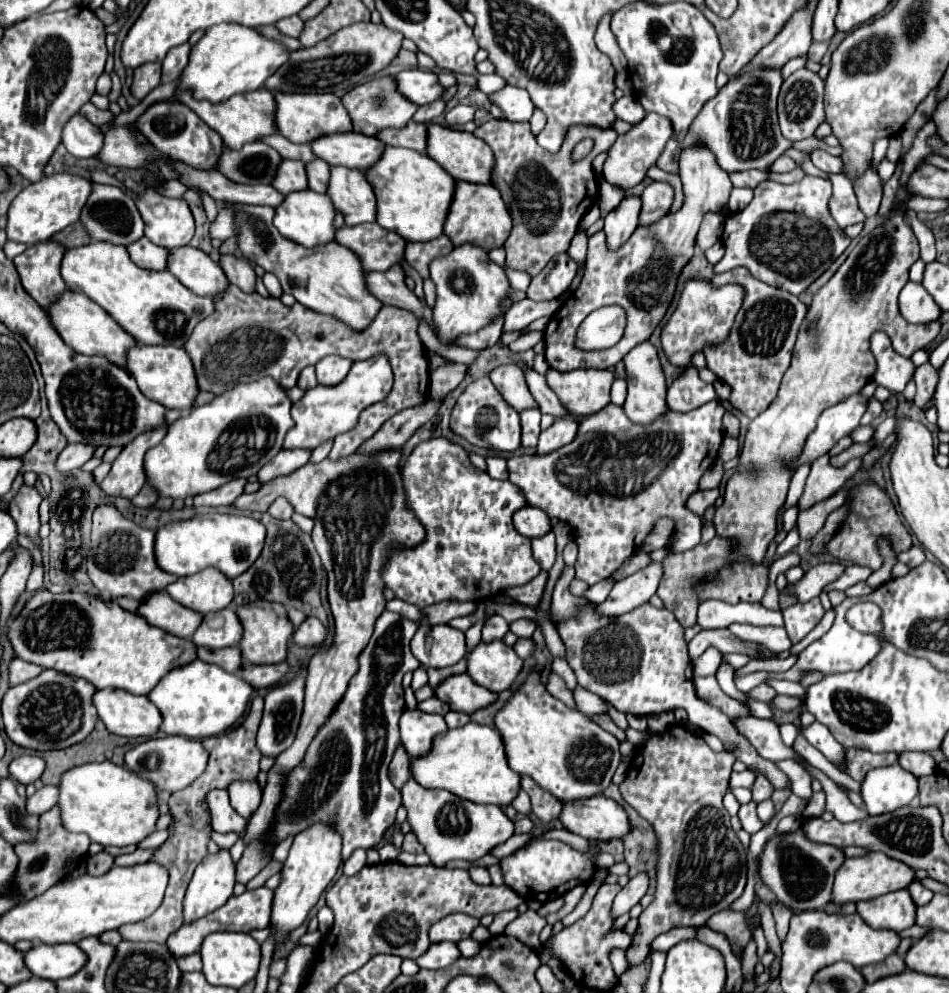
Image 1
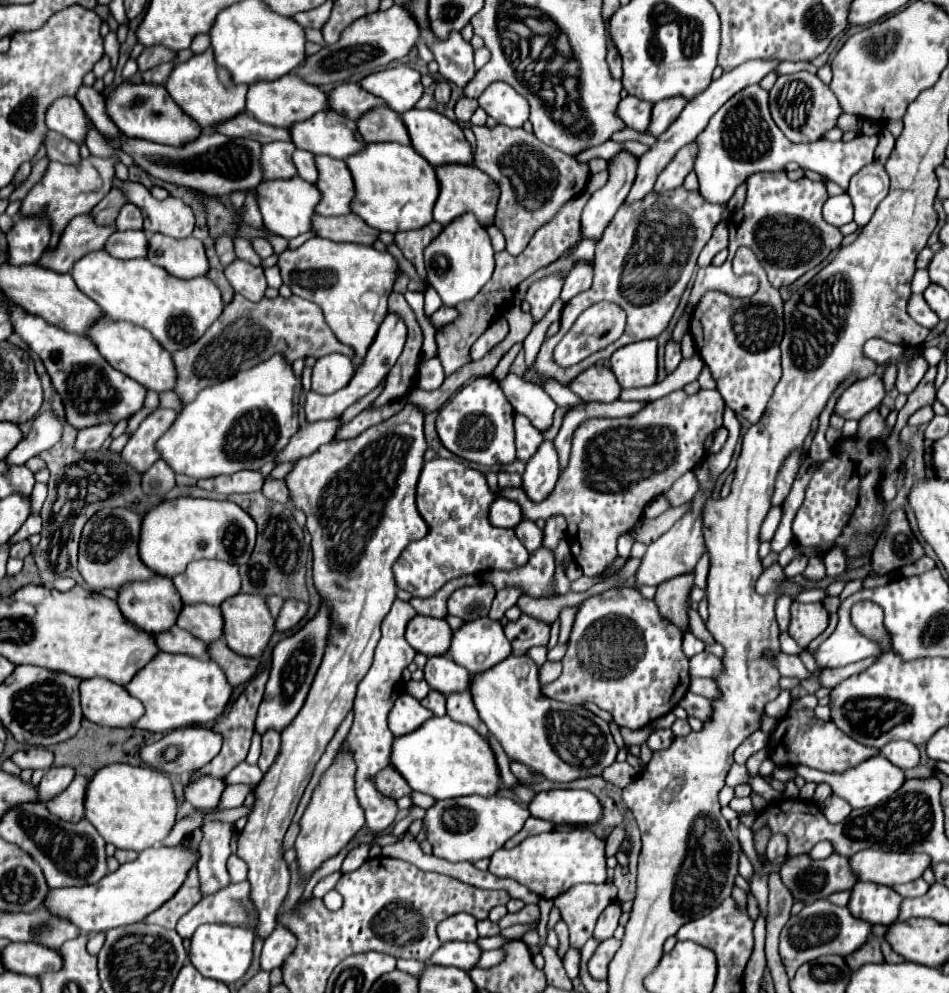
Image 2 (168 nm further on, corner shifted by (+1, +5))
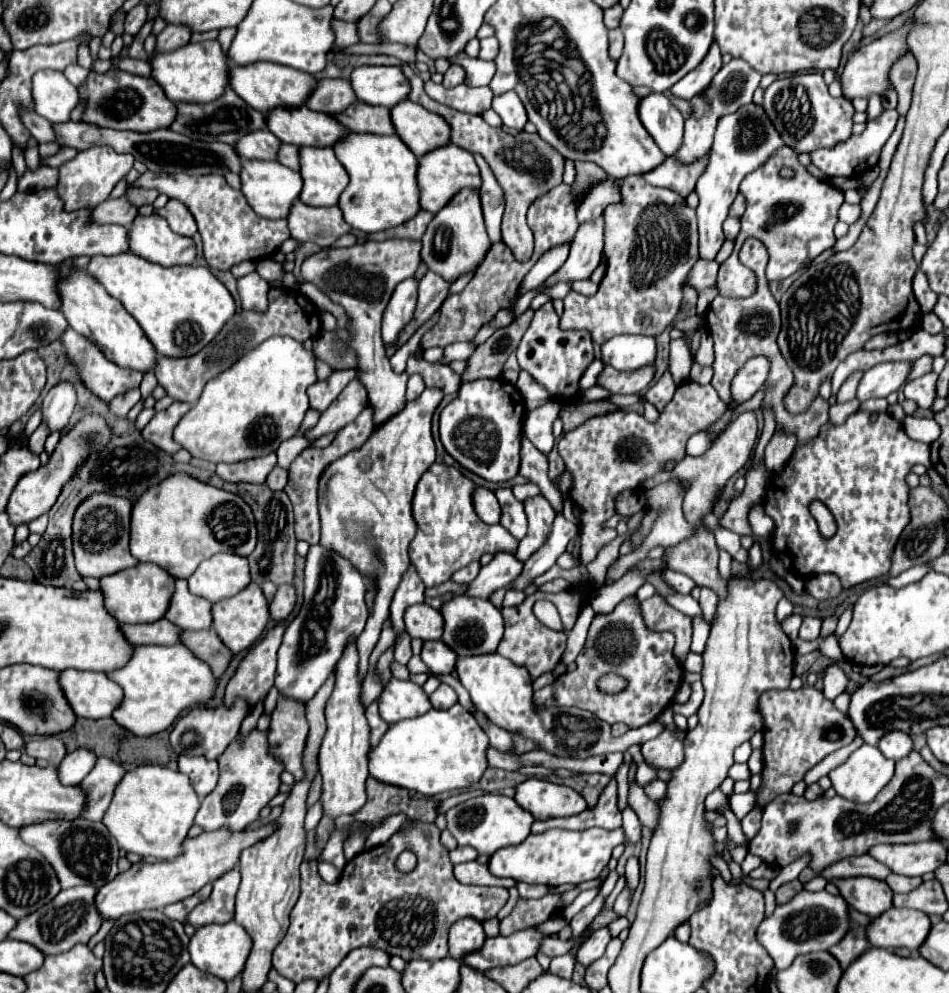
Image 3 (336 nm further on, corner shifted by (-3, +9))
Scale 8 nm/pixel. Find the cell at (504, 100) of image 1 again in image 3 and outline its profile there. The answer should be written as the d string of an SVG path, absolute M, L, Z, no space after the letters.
M513 90L495 96L491 108L501 116L505 126L509 126L513 130L523 130L523 126L527 122L527 112L525 112L521 98Z

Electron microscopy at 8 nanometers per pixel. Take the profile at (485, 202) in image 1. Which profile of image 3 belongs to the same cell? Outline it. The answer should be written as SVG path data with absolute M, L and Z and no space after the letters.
M449 144L443 148L437 148L429 154L425 154L423 158L419 158L419 172L417 172L417 180L421 182L421 208L437 214L441 208L445 208L449 204L449 200L461 192L463 188L469 190L481 190L481 172L479 166L473 160L473 154Z

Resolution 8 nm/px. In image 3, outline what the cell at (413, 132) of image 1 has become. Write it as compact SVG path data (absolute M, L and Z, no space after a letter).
M357 102L339 114L337 120L357 134L395 134L391 110L385 106L369 106L365 102Z

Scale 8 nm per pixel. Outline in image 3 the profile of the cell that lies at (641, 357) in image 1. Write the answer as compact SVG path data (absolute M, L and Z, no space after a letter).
M617 336L601 346L603 362L621 372L633 372L655 362L657 342L651 336Z

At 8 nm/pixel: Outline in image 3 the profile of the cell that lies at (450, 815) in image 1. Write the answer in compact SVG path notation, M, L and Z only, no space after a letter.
M481 794L477 798L469 798L445 812L447 830L457 840L457 846L471 846L479 854L493 856L499 848L519 844L529 836L533 818L521 808L513 798L503 794Z

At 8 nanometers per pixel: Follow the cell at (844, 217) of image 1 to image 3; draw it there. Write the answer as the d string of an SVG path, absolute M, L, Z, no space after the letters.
M843 202L839 208L839 220L847 224L855 224L861 218L861 206L859 204L847 204Z

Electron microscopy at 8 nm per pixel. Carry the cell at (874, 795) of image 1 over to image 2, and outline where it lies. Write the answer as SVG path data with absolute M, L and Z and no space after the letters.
M873 756L873 758L867 758L865 762L845 770L845 772L821 772L821 770L813 770L813 768L807 768L807 766L793 766L793 770L803 776L807 782L827 782L833 790L833 794L841 796L843 800L847 800L851 804L851 808L865 808L865 806L875 806L877 802L889 798L897 788L901 788L903 780L905 780L905 774L901 768L893 766L887 758L883 756Z

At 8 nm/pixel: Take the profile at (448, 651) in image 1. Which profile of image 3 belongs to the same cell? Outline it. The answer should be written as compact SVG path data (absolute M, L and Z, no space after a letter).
M417 604L411 606L405 612L405 630L411 638L425 640L441 640L445 620L441 612L431 608L429 604Z

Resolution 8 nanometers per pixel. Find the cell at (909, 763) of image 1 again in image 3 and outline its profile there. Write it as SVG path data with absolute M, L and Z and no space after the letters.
M901 732L885 734L885 738L881 738L881 742L879 742L879 750L887 758L901 760L901 758L909 756L909 752L913 750L913 740L909 734L901 734Z

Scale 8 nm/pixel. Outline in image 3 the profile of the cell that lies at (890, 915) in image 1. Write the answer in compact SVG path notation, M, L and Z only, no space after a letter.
M857 876L833 884L839 886L841 896L849 902L851 908L867 914L869 918L879 918L893 906L893 890L883 880Z

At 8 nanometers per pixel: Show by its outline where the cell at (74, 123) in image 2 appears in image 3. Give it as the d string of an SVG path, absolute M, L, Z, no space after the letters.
M41 70L33 76L35 112L51 124L65 124L71 120L73 108L79 104L77 88L63 76L63 72Z

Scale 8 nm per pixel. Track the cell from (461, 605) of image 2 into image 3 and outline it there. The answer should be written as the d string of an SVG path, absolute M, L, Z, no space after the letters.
M495 554L493 560L483 566L479 576L469 584L465 596L489 600L493 592L503 586L509 586L509 582L517 576L517 572L521 572L521 568L523 562L517 562L515 554Z

